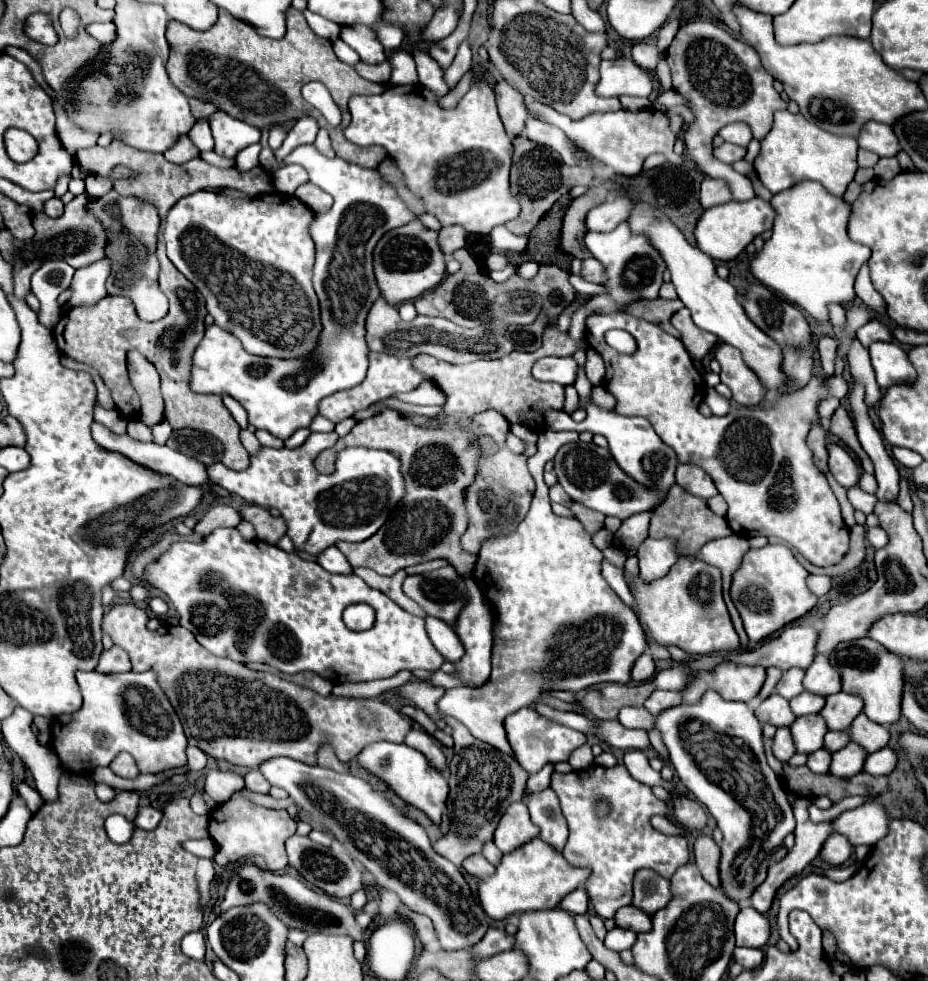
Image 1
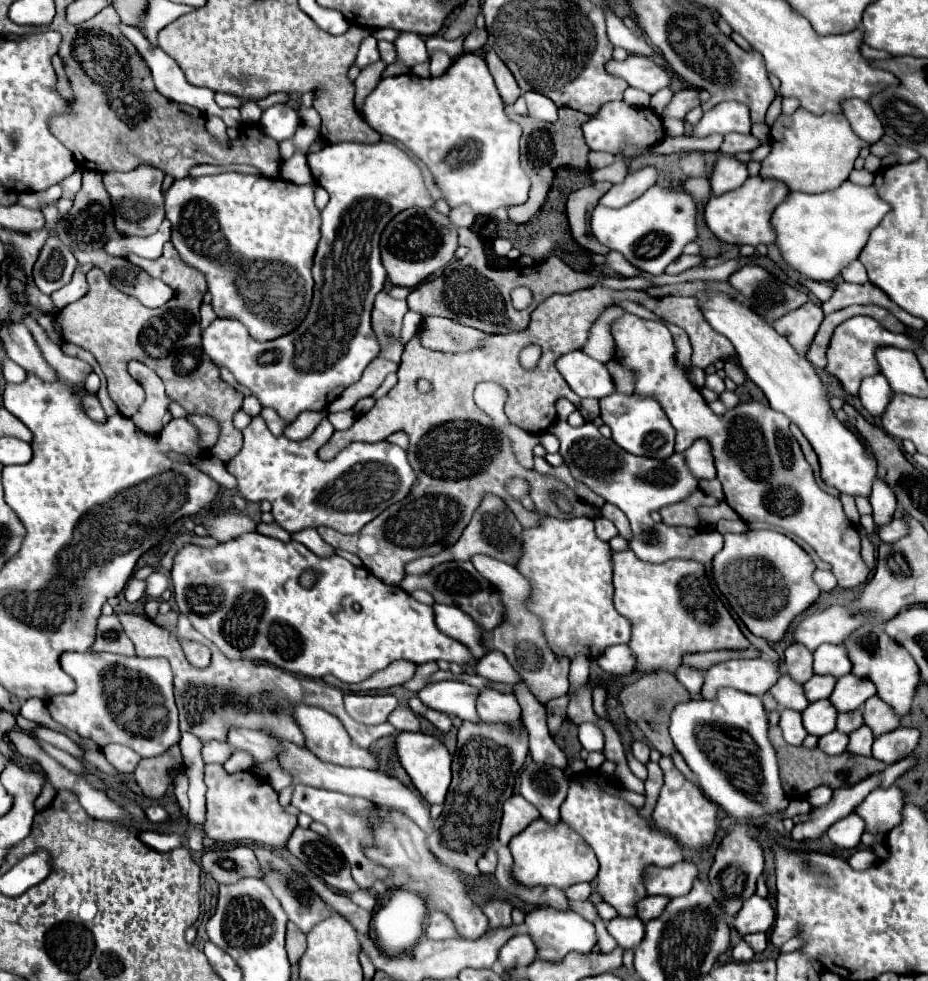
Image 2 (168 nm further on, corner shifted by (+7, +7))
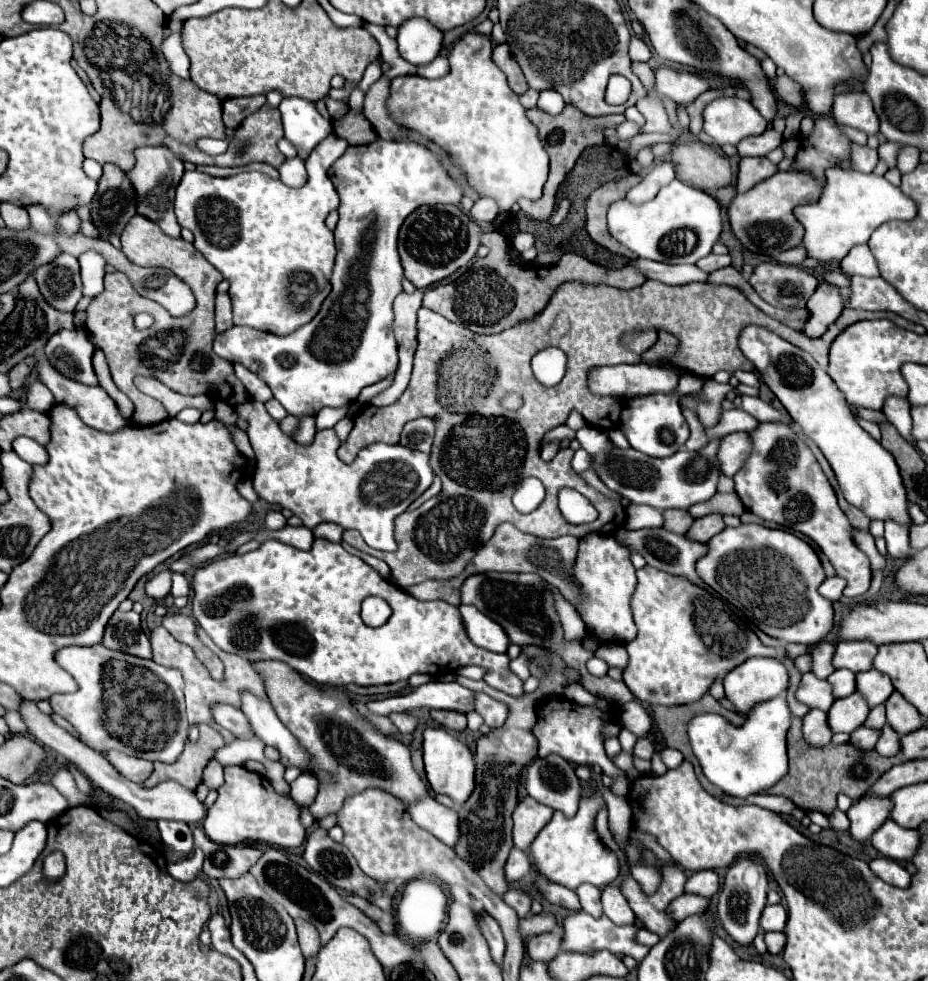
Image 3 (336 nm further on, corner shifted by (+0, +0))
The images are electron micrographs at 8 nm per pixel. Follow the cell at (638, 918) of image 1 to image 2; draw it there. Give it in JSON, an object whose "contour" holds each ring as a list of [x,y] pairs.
{"contour":[[[647,896],[645,900],[637,902],[637,914],[639,914],[639,918],[643,922],[649,922],[649,920],[657,918],[665,910],[669,900],[671,900],[669,896]]]}

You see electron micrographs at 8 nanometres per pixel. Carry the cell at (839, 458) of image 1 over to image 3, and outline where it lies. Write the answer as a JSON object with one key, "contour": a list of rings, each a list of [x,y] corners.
{"contour":[[[748,325],[740,331],[738,347],[744,357],[754,363],[760,379],[778,397],[792,421],[820,447],[834,469],[844,499],[862,509],[870,519],[896,519],[898,523],[912,525],[906,513],[908,501],[894,457],[856,423],[856,415],[848,407],[842,391],[838,391],[836,383],[832,383],[830,375],[812,355],[758,325]]]}

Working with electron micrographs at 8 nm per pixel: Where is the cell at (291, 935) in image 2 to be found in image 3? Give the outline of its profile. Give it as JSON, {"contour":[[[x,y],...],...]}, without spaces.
{"contour":[[[296,921],[296,931],[298,931],[298,943],[300,943],[300,949],[302,949],[302,955],[306,959],[314,957],[318,953],[318,949],[322,947],[320,943],[320,937],[318,937],[318,931],[314,925],[306,923],[306,921]]]}

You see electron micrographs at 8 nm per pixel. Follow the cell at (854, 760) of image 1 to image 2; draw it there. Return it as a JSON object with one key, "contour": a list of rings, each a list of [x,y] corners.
{"contour":[[[863,724],[861,728],[857,728],[857,732],[849,734],[849,748],[847,750],[849,752],[857,752],[861,756],[871,756],[873,740],[875,740],[875,736],[873,736],[871,728]]]}

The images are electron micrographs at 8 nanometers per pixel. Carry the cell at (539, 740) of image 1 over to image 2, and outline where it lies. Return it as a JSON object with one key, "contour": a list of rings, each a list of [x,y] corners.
{"contour":[[[485,688],[477,698],[477,712],[481,722],[503,722],[517,724],[521,718],[521,708],[515,694],[501,694],[497,690]]]}

